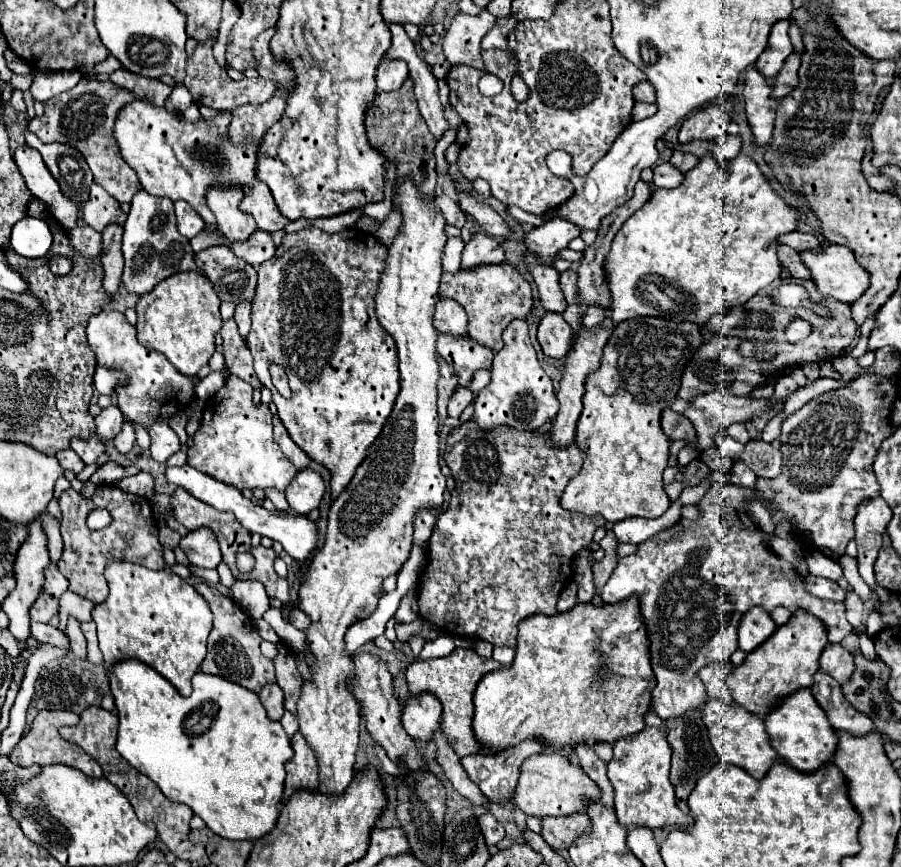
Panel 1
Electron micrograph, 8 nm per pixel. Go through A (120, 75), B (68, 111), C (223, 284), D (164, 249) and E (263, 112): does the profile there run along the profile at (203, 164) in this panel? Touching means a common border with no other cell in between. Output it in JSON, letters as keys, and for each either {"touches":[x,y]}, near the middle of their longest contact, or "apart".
{"A":{"touches":[150,101]},"B":{"touches":[119,147]},"C":{"touches":[208,247]},"D":{"touches":[157,195]},"E":{"touches":[230,134]}}

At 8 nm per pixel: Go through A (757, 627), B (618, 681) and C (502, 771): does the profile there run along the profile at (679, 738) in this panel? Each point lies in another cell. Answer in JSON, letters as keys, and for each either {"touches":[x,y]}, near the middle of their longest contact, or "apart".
{"A":"apart","B":"apart","C":"apart"}

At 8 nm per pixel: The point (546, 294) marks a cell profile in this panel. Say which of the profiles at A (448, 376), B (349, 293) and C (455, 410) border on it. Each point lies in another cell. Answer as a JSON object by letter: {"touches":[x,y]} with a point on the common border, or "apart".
{"A":"apart","B":"apart","C":"apart"}

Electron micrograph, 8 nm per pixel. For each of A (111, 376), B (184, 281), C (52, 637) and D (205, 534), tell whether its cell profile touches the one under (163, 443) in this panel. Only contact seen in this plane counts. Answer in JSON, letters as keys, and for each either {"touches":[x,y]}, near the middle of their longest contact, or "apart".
{"A":{"touches":[120,369]},"B":{"touches":[160,353]},"C":"apart","D":"apart"}

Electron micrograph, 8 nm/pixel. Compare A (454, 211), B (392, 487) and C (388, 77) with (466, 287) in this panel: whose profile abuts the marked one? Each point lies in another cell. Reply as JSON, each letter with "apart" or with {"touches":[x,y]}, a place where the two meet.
{"A":"apart","B":{"touches":[439,285]},"C":"apart"}

